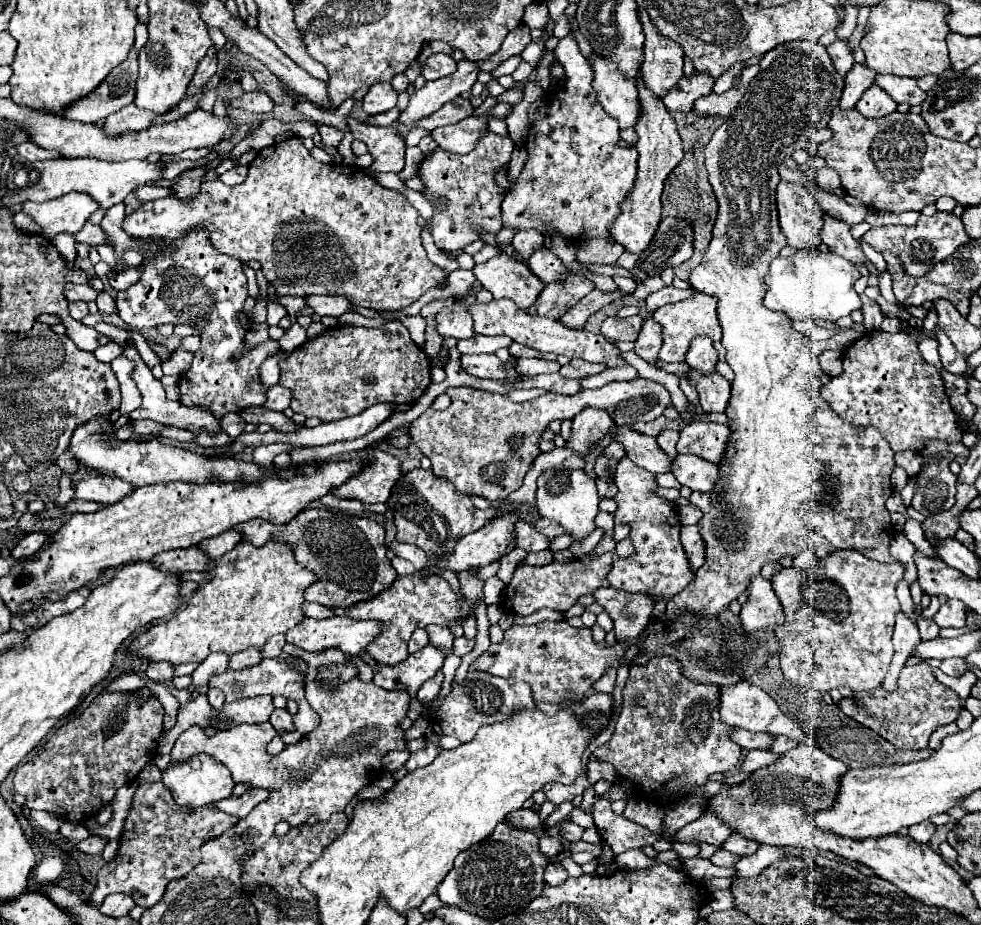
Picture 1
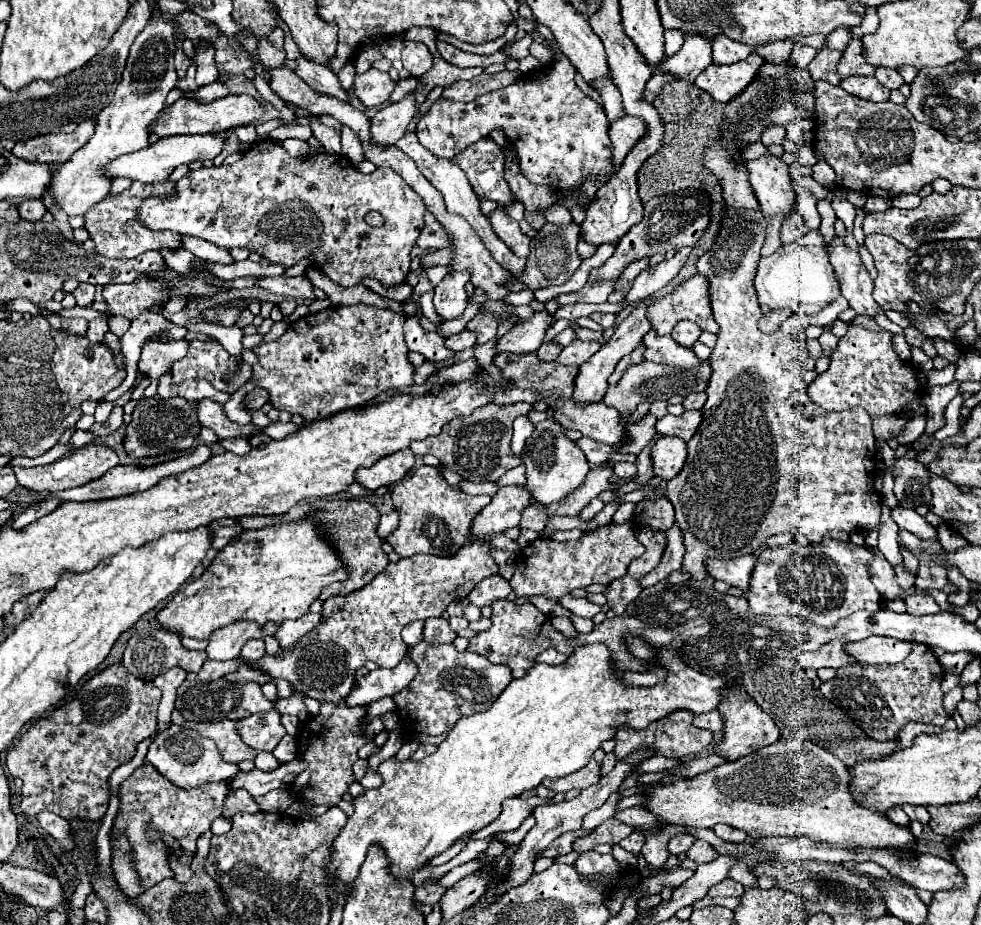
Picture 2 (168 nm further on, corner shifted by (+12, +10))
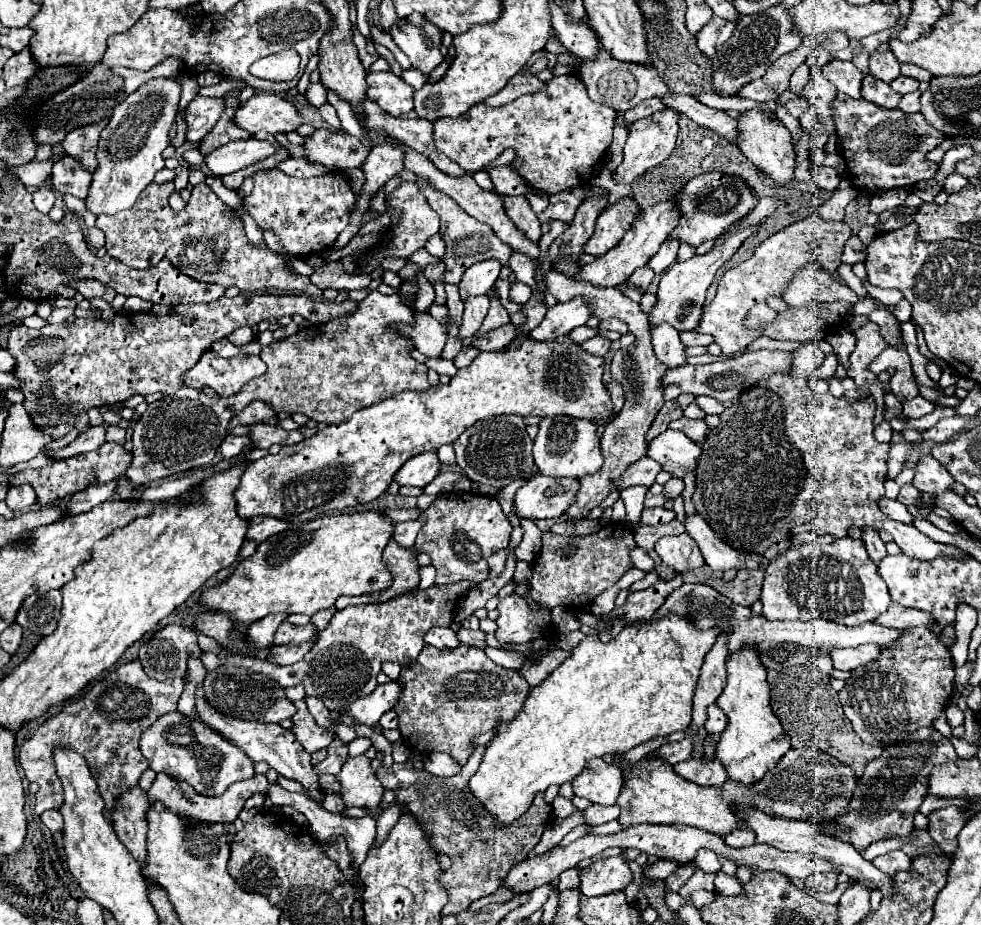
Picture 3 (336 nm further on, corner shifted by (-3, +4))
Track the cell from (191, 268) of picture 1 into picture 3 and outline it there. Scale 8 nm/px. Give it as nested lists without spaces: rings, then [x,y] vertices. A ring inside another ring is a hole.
[[[217,352],[205,356],[183,376],[183,384],[191,388],[211,388],[217,396],[233,396],[251,378],[265,374],[265,362],[259,356],[221,358]]]

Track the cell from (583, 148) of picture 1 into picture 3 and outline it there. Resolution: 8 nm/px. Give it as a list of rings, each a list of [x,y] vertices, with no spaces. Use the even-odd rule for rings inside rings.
[[[575,74],[555,76],[551,82],[547,82],[547,90],[537,92],[537,94],[525,94],[511,104],[505,104],[499,108],[491,108],[487,104],[477,104],[459,118],[437,120],[435,122],[435,144],[441,154],[445,154],[453,162],[457,162],[465,172],[483,170],[487,164],[497,160],[503,154],[503,150],[513,148],[515,156],[521,158],[521,166],[517,168],[517,174],[531,188],[553,196],[567,188],[589,182],[591,170],[599,162],[605,160],[605,152],[613,140],[615,118],[617,118],[617,112],[613,108],[593,102],[587,96],[583,82]]]

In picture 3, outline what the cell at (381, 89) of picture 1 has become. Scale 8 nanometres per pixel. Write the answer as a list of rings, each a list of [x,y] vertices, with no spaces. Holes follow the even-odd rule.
[[[369,72],[367,84],[367,98],[371,98],[383,112],[405,116],[413,110],[413,88],[393,72]]]

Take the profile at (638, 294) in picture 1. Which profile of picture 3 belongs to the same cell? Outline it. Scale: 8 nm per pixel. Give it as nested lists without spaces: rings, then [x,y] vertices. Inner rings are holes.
[[[675,238],[663,242],[663,246],[659,248],[659,252],[651,258],[649,268],[651,268],[655,274],[665,272],[665,270],[675,262],[675,258],[677,258],[677,250],[679,250],[679,242],[675,242]]]

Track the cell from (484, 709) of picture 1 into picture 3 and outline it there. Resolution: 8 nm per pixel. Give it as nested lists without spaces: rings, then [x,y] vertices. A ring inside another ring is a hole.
[[[463,644],[453,650],[437,650],[433,646],[425,646],[419,652],[417,660],[413,660],[411,664],[403,664],[397,682],[401,682],[401,696],[393,710],[399,716],[399,732],[403,734],[403,738],[419,752],[451,754],[459,762],[459,766],[463,766],[473,754],[475,750],[473,738],[495,728],[503,720],[515,718],[515,714],[523,708],[523,702],[531,690],[531,686],[519,672],[507,670],[491,662],[481,648]]]

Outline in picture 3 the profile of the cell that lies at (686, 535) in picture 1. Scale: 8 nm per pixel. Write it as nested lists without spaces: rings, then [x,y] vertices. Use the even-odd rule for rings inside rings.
[[[675,576],[671,582],[663,582],[659,580],[657,584],[653,584],[647,590],[641,592],[631,592],[627,596],[627,602],[619,608],[613,608],[613,612],[609,614],[611,622],[613,620],[621,620],[623,624],[635,624],[641,620],[649,620],[665,602],[665,598],[683,584],[683,576]]]

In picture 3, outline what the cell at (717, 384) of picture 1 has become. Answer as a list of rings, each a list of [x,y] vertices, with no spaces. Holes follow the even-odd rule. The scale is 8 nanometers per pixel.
[[[667,324],[651,326],[651,342],[659,362],[677,368],[685,364],[685,346],[679,340],[679,332]]]

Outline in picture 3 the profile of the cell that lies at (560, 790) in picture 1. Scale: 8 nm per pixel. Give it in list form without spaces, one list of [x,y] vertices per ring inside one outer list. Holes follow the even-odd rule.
[[[593,758],[591,762],[587,762],[587,770],[583,770],[583,774],[573,780],[573,792],[577,796],[603,806],[613,806],[617,802],[621,786],[623,778],[619,774],[619,768],[607,764],[601,758]]]

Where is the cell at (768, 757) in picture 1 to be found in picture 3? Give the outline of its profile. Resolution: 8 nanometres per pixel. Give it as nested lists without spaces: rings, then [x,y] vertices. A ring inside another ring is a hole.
[[[699,758],[697,760],[687,760],[687,762],[675,764],[673,770],[681,778],[685,778],[693,784],[699,784],[699,786],[721,786],[727,780],[727,772],[717,760],[713,760],[709,764],[703,764]]]

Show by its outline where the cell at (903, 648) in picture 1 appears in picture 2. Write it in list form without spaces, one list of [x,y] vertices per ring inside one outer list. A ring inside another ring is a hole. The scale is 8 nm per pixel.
[[[874,548],[874,552],[876,552],[876,560],[870,564],[870,576],[872,576],[874,586],[882,594],[882,598],[886,598],[886,600],[906,598],[912,592],[916,592],[916,588],[908,588],[908,592],[900,592],[900,588],[896,588],[896,576],[892,576],[892,566],[876,548]]]

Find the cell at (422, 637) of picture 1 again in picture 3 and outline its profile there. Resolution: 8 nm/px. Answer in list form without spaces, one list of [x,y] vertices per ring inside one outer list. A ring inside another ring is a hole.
[[[431,628],[425,636],[425,642],[435,648],[457,648],[459,638],[451,628]]]

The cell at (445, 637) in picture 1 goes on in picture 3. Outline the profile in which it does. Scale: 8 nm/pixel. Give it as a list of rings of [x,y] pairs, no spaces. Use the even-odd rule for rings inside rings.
[[[461,628],[461,630],[457,632],[457,638],[459,638],[461,644],[475,646],[475,648],[487,648],[485,632],[481,632],[481,630],[465,630],[465,628]]]

